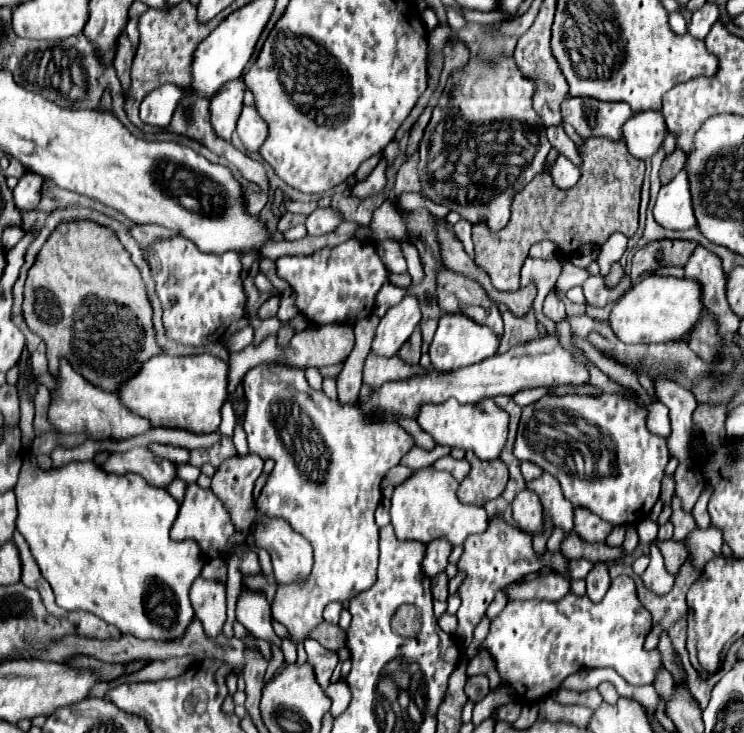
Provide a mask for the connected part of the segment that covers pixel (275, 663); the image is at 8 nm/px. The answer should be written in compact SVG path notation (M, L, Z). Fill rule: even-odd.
M271 645L271 648L272 648L272 658L270 659L270 662L268 662L266 674L264 676L264 683L265 684L270 680L272 675L275 673L275 671L284 662L284 656L283 656L282 649L280 647L275 646L275 645Z

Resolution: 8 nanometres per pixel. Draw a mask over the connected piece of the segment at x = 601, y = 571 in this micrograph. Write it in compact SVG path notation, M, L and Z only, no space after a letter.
M596 562L592 572L586 576L586 596L592 602L600 602L604 598L604 594L610 588L610 576L608 576L608 568L602 562Z

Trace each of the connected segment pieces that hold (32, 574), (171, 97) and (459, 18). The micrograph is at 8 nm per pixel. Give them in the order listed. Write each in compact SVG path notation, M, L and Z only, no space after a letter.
M14 532L12 536L18 552L20 552L20 562L22 562L22 584L36 588L44 600L44 606L50 614L54 616L66 616L68 612L64 612L62 608L56 606L54 596L52 596L52 588L48 588L48 582L44 580L44 576L40 576L40 568L36 568L36 560L32 560L32 554L28 552L28 544L24 544L20 532Z
M164 84L152 90L150 94L144 96L140 104L140 120L150 126L166 128L180 98L184 98L184 90L172 84Z
M446 8L447 21L454 31L458 31L466 26L466 21L460 12Z

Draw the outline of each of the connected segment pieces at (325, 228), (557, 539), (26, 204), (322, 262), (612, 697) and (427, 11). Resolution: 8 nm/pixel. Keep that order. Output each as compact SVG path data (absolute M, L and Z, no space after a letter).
M318 208L306 218L306 230L310 236L322 236L328 232L334 232L340 224L340 214L330 208Z
M553 528L553 531L548 538L546 548L550 552L559 552L560 551L560 544L562 540L565 538L565 533L560 528Z
M26 172L26 176L20 178L18 186L14 188L16 208L18 210L36 210L40 204L40 188L42 188L40 176L32 176L32 172Z
M348 240L334 248L322 248L310 256L282 256L276 262L278 276L284 278L294 294L302 316L312 324L348 324L354 326L374 310L374 296L388 282L388 270L376 254L372 242Z
M602 682L602 684L598 686L598 692L602 694L604 702L608 702L608 704L612 704L612 702L616 702L616 700L620 698L618 692L616 692L616 688L614 688L610 682Z
M424 8L420 12L420 18L422 18L422 22L424 22L424 26L426 26L428 32L432 32L438 26L438 16L436 16L436 12L432 8Z

